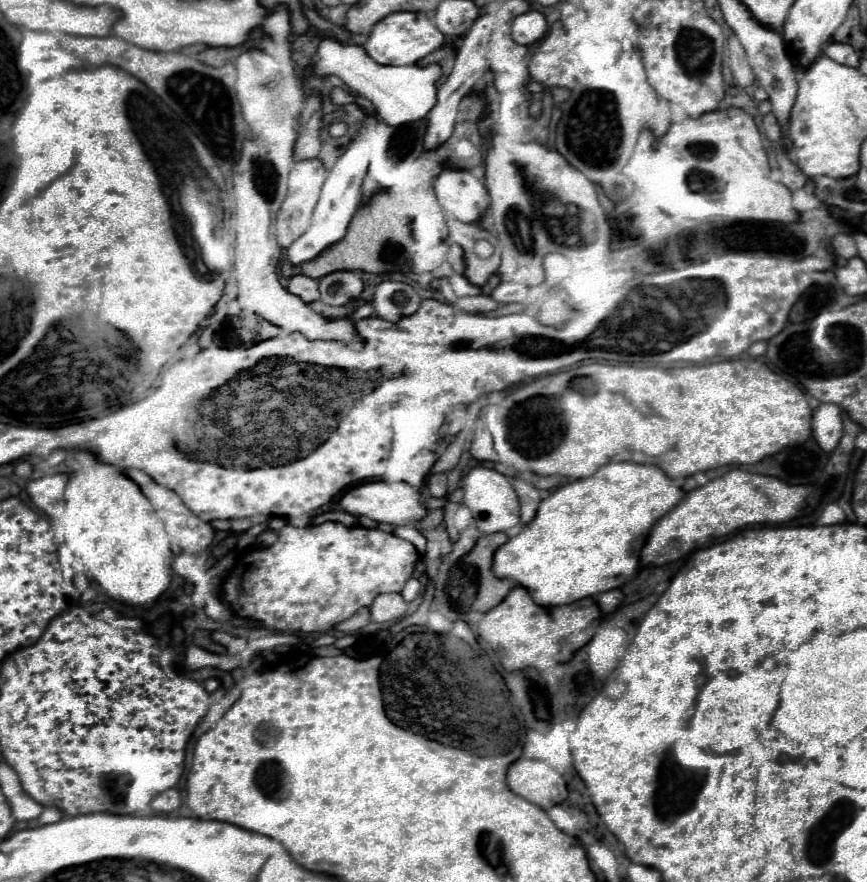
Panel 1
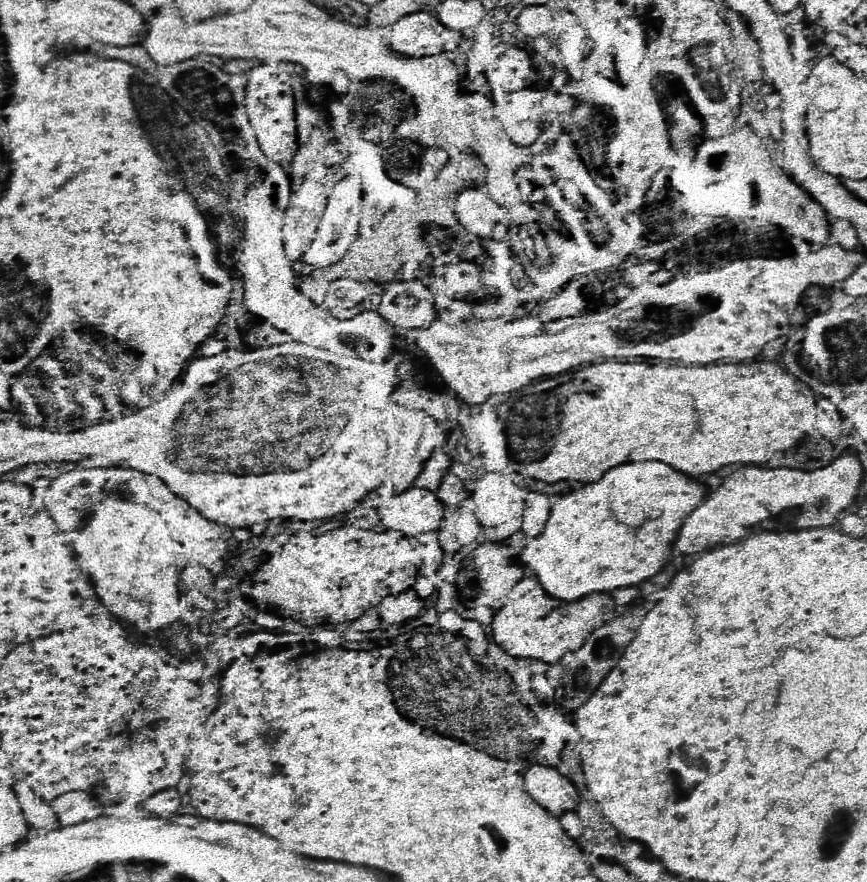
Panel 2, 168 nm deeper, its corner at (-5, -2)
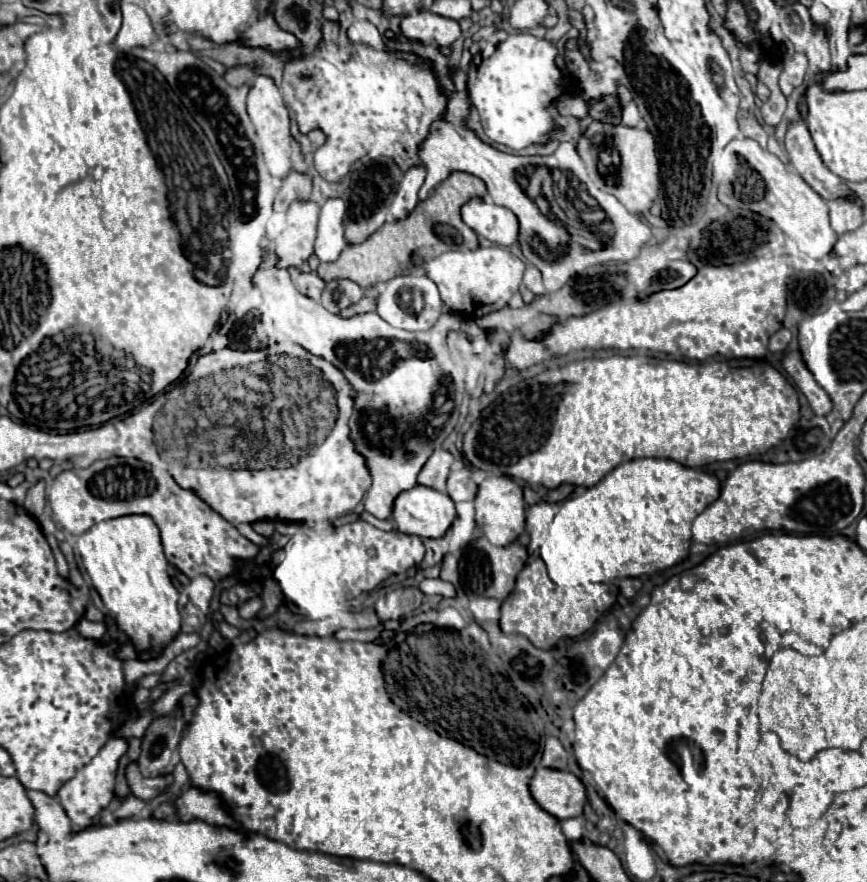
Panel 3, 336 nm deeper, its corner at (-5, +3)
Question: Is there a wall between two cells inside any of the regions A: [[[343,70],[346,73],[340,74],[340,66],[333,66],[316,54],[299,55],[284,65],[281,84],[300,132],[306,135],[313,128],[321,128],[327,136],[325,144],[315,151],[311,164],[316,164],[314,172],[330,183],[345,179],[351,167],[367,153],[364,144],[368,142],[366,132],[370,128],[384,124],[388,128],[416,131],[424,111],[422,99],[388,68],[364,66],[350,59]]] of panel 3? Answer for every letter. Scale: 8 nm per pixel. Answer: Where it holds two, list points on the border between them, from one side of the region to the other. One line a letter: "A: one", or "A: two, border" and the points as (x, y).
A: one

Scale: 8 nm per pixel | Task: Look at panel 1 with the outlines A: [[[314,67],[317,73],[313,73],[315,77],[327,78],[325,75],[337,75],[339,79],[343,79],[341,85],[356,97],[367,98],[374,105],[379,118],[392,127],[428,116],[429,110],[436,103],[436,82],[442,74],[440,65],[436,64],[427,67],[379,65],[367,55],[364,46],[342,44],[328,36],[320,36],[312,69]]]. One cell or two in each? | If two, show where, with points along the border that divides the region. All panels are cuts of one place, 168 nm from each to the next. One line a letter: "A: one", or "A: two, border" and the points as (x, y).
A: one

